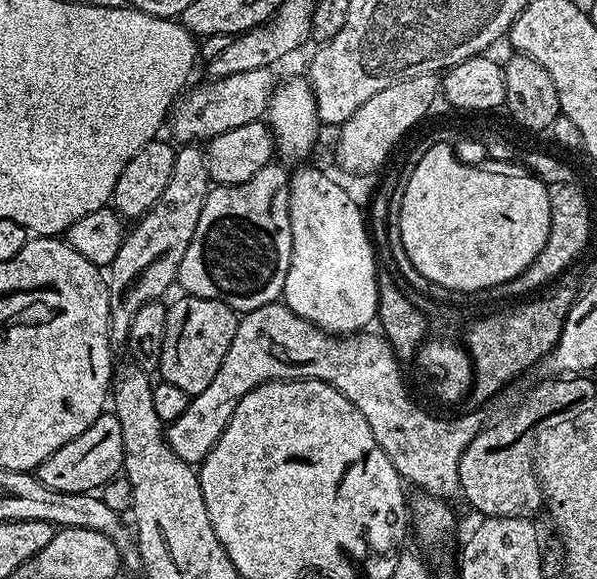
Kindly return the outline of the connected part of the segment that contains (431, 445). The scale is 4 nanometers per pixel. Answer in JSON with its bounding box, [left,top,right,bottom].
[166,300,482,500]

